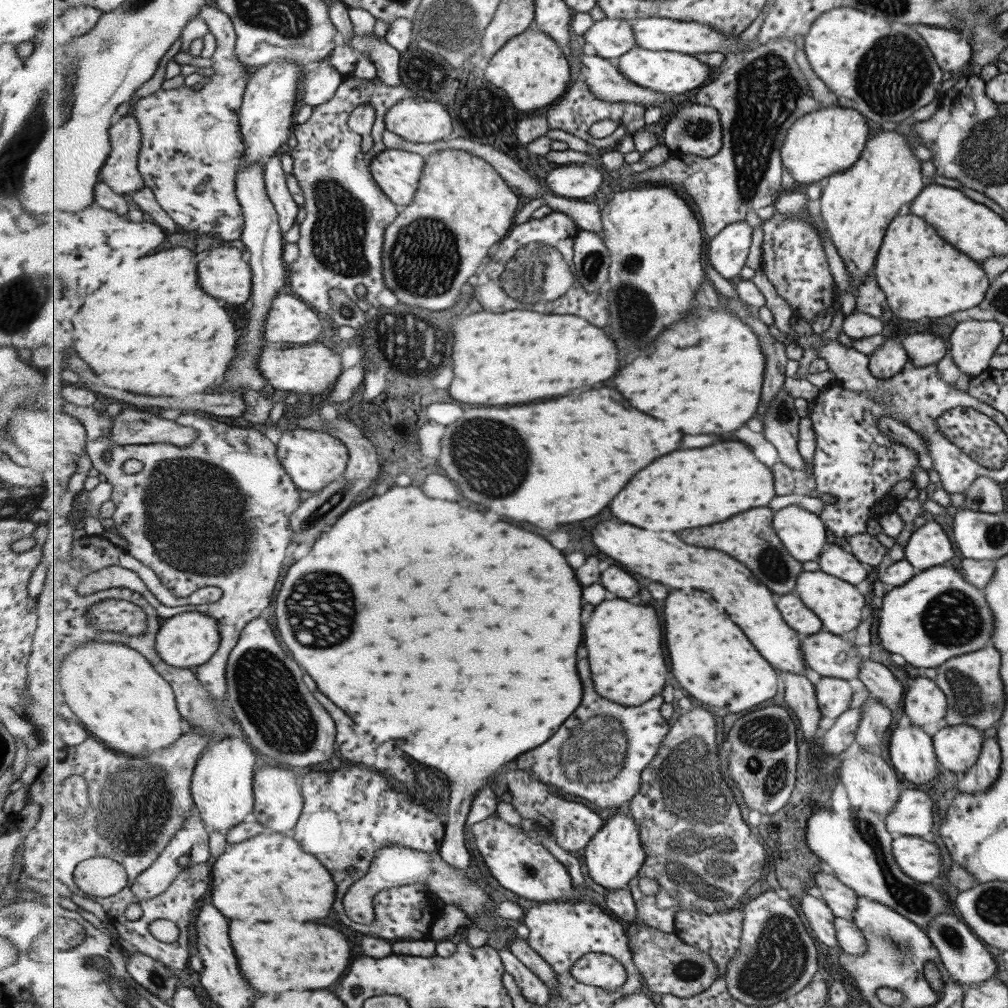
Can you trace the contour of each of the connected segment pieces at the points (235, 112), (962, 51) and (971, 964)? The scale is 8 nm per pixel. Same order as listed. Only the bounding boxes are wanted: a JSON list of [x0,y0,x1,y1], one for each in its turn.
[[131,6,251,242],[911,24,972,73],[923,914,995,992]]

